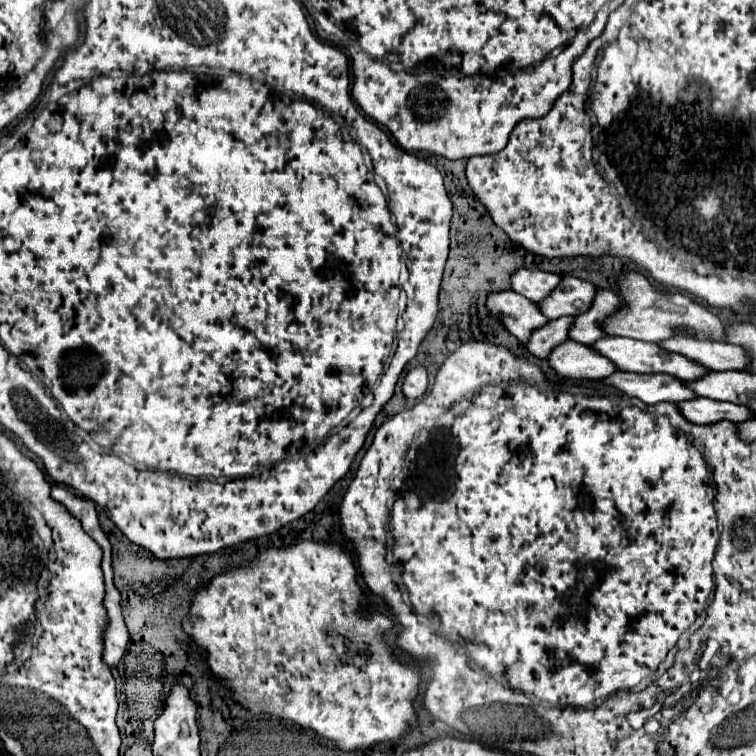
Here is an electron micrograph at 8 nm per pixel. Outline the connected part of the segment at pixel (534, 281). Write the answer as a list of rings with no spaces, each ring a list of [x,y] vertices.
[[[516,269],[510,277],[510,285],[512,291],[524,295],[526,299],[538,303],[542,301],[546,295],[550,295],[550,291],[556,289],[556,285],[560,283],[560,277],[548,271],[540,271],[540,269]]]

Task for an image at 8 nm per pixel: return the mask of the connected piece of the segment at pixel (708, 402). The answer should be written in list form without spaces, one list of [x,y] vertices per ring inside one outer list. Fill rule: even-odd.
[[[694,397],[688,399],[686,403],[678,403],[678,411],[682,411],[682,415],[686,415],[690,423],[698,423],[698,425],[718,423],[722,419],[740,423],[754,417],[754,413],[746,411],[746,407],[738,407],[734,403],[722,403],[706,397]]]

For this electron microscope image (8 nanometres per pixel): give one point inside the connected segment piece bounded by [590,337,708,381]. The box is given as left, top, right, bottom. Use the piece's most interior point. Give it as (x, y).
(630, 355)

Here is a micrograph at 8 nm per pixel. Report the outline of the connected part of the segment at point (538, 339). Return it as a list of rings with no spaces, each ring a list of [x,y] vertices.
[[[562,317],[562,319],[554,319],[548,321],[546,327],[538,327],[538,331],[534,331],[534,335],[530,335],[526,349],[534,355],[534,357],[548,357],[552,347],[566,341],[568,339],[568,327],[570,327],[570,317]]]

